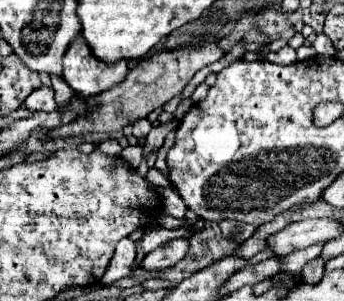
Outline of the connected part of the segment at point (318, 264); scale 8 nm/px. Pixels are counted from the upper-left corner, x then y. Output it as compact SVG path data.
M317 257L305 264L301 271L301 277L305 283L317 284L324 272L325 262L321 257Z

